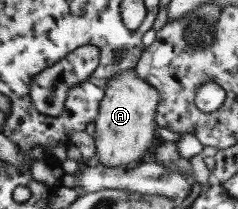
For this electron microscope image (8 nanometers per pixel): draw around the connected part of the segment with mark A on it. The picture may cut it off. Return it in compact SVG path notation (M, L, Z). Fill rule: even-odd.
M134 68L114 74L108 82L106 82L106 90L104 90L104 98L98 104L98 114L94 118L94 150L96 152L92 163L99 164L104 167L122 167L129 168L145 161L148 156L148 150L154 142L154 131L157 128L154 122L154 114L156 104L158 104L158 92L150 84L136 76Z

